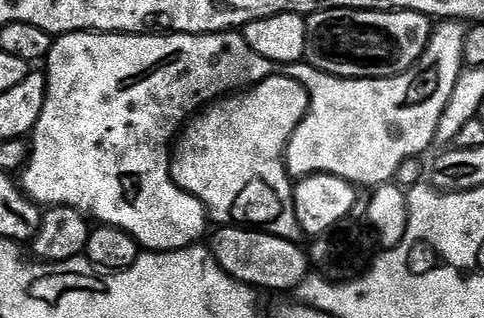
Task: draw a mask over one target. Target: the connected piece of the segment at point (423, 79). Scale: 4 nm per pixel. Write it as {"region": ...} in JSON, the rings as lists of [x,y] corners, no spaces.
{"region":[[[445,20],[434,29],[429,37],[427,48],[423,56],[407,72],[396,74],[390,78],[337,78],[322,70],[306,64],[304,61],[287,62],[280,67],[278,63],[267,60],[267,56],[259,56],[255,48],[247,44],[244,33],[226,32],[223,34],[170,34],[168,32],[150,32],[148,34],[102,34],[100,32],[86,32],[84,34],[62,34],[54,41],[51,52],[44,67],[45,75],[45,103],[43,112],[39,116],[37,126],[31,135],[29,148],[29,160],[25,163],[19,174],[19,185],[25,191],[25,195],[38,207],[50,206],[74,206],[86,216],[92,216],[103,226],[114,226],[123,232],[127,232],[136,240],[138,246],[149,252],[162,250],[182,250],[188,246],[202,241],[201,233],[207,227],[207,215],[205,206],[195,196],[181,190],[173,182],[169,171],[171,157],[171,143],[178,137],[183,123],[192,118],[210,102],[216,102],[222,96],[228,96],[234,92],[240,92],[250,86],[257,86],[264,78],[274,78],[278,72],[303,84],[303,88],[309,94],[309,111],[299,124],[297,133],[291,136],[289,146],[285,150],[285,168],[294,179],[302,180],[309,174],[327,173],[331,176],[341,177],[352,183],[357,188],[369,186],[376,188],[394,181],[393,178],[401,170],[401,165],[408,158],[421,154],[430,145],[434,145],[439,120],[443,116],[443,108],[447,108],[447,100],[451,100],[451,92],[455,92],[455,80],[459,80],[463,69],[463,40],[465,39],[466,27],[456,20]]]}

